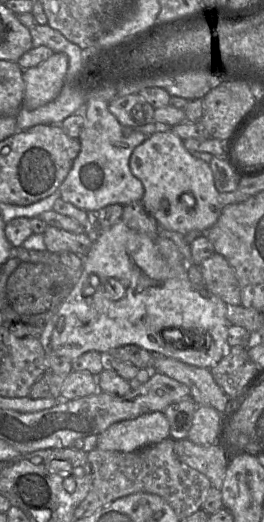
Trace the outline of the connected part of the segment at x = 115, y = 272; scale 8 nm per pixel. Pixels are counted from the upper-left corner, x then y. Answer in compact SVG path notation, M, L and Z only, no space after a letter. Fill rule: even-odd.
M122 220L114 224L109 229L101 232L99 235L92 236L94 237L93 246L89 254L84 257L83 267L76 275L74 275L73 288L57 313L57 324L53 330L50 340L51 350L56 355L73 361L80 355L89 351L96 351L103 355L107 355L118 347L124 345L136 345L144 348L154 355L173 358L195 367L211 369L216 366L228 350L227 337L228 329L231 326L226 316L228 305L220 298L210 293L206 288L194 286L188 279L187 265L170 266L158 251L154 239L150 238L146 234L130 229ZM174 333L175 335L179 335L181 338L181 344L178 342L178 344L174 345L177 346L175 348L168 342L169 338L174 336Z

